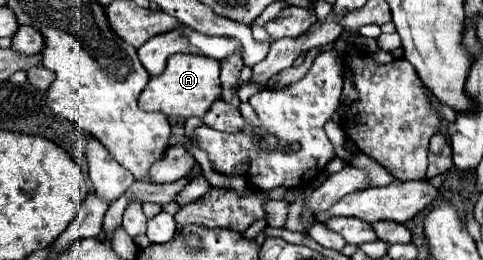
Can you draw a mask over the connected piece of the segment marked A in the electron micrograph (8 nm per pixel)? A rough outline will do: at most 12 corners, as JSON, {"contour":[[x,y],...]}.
{"contour":[[173,55],[139,95],[143,111],[203,117],[219,61]]}

